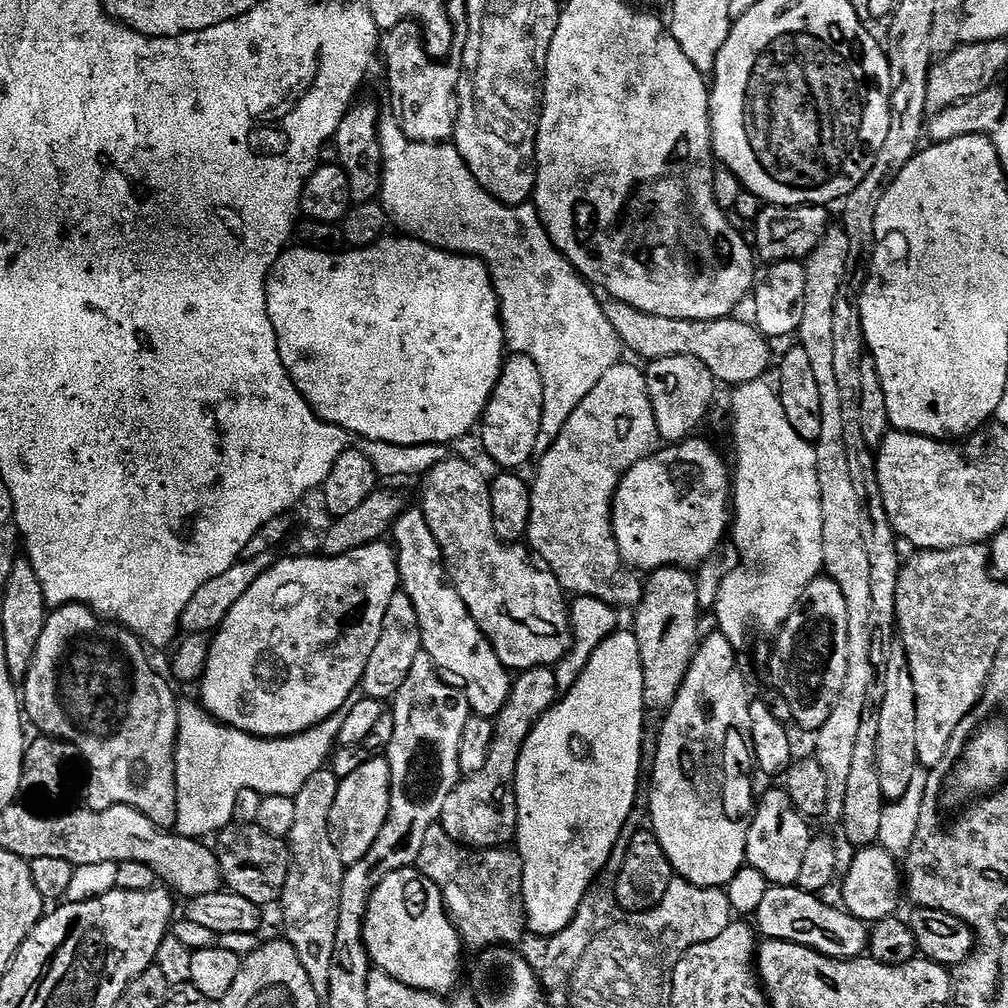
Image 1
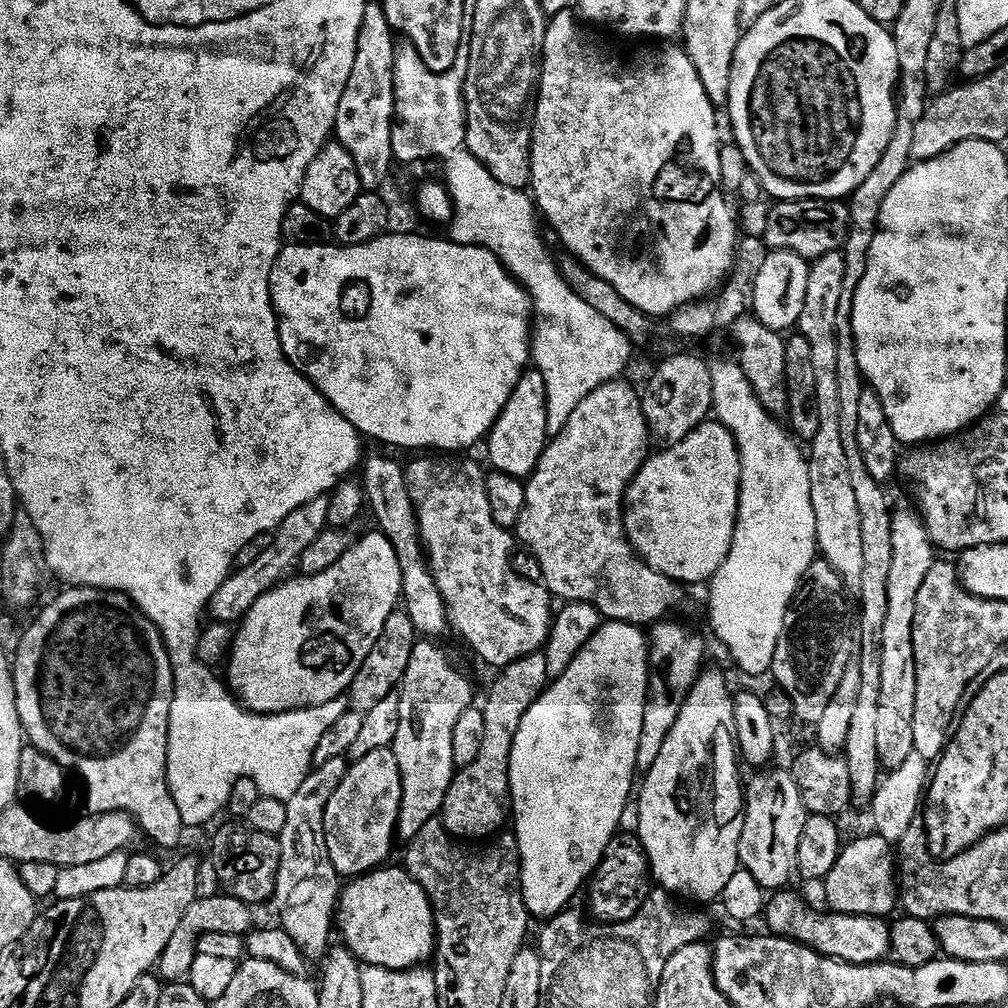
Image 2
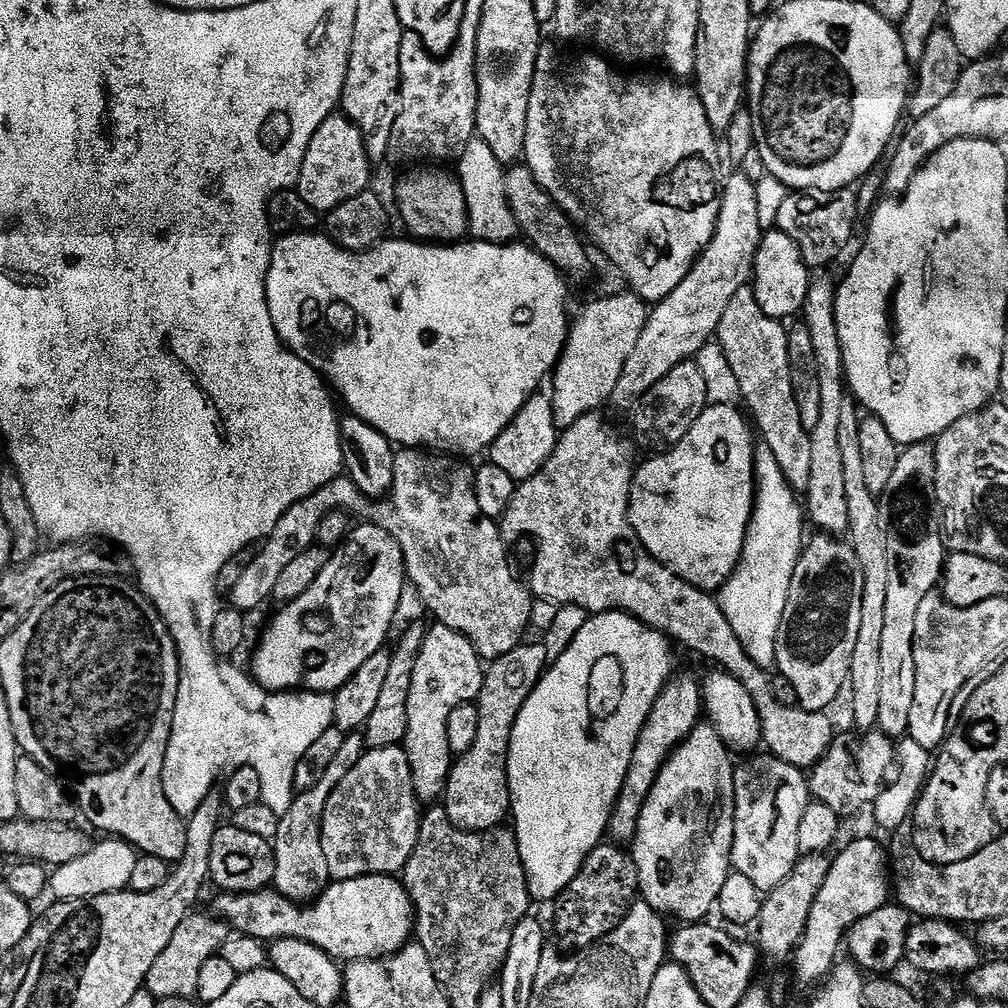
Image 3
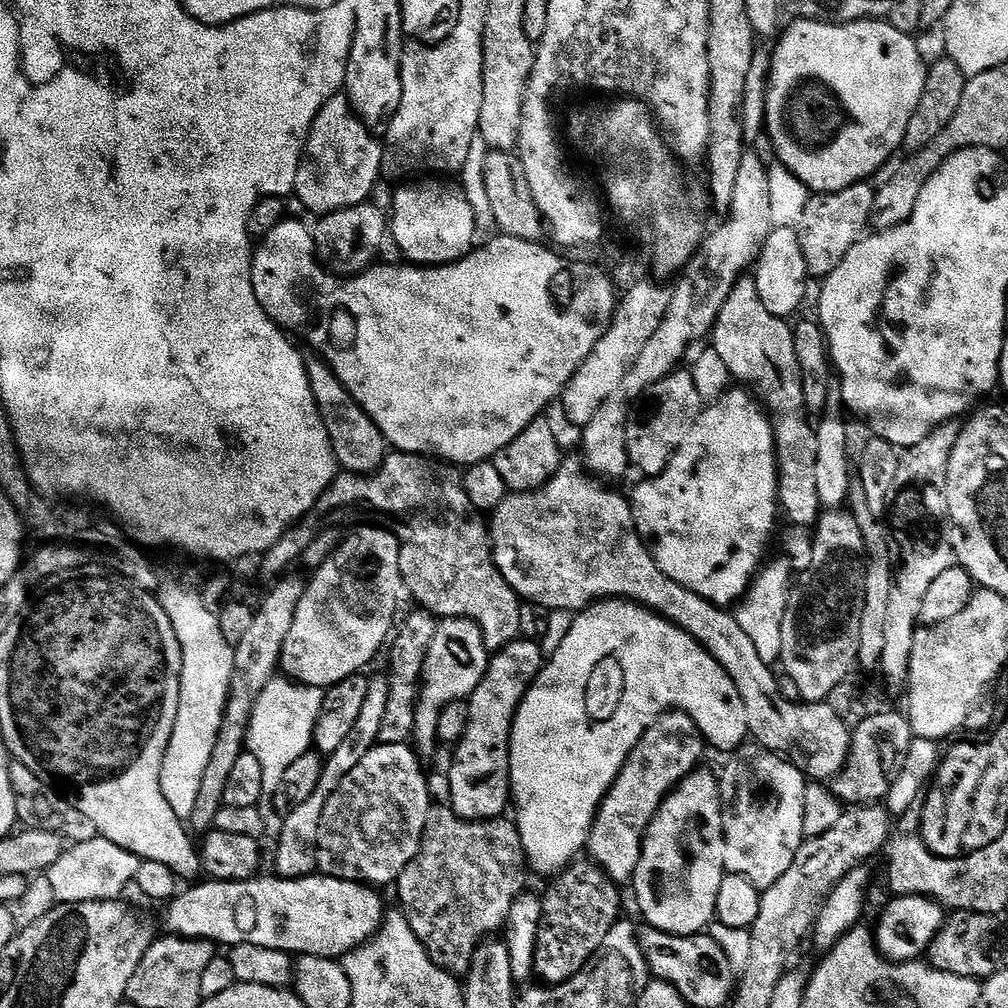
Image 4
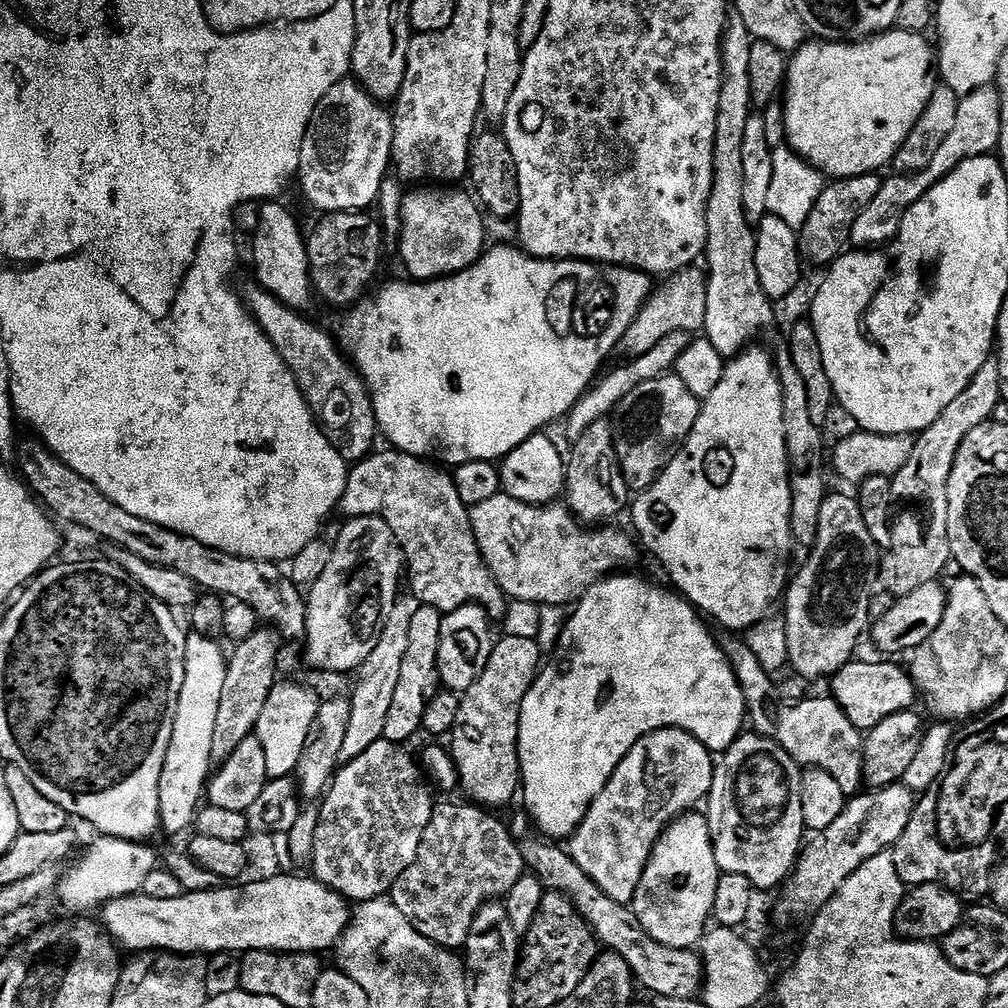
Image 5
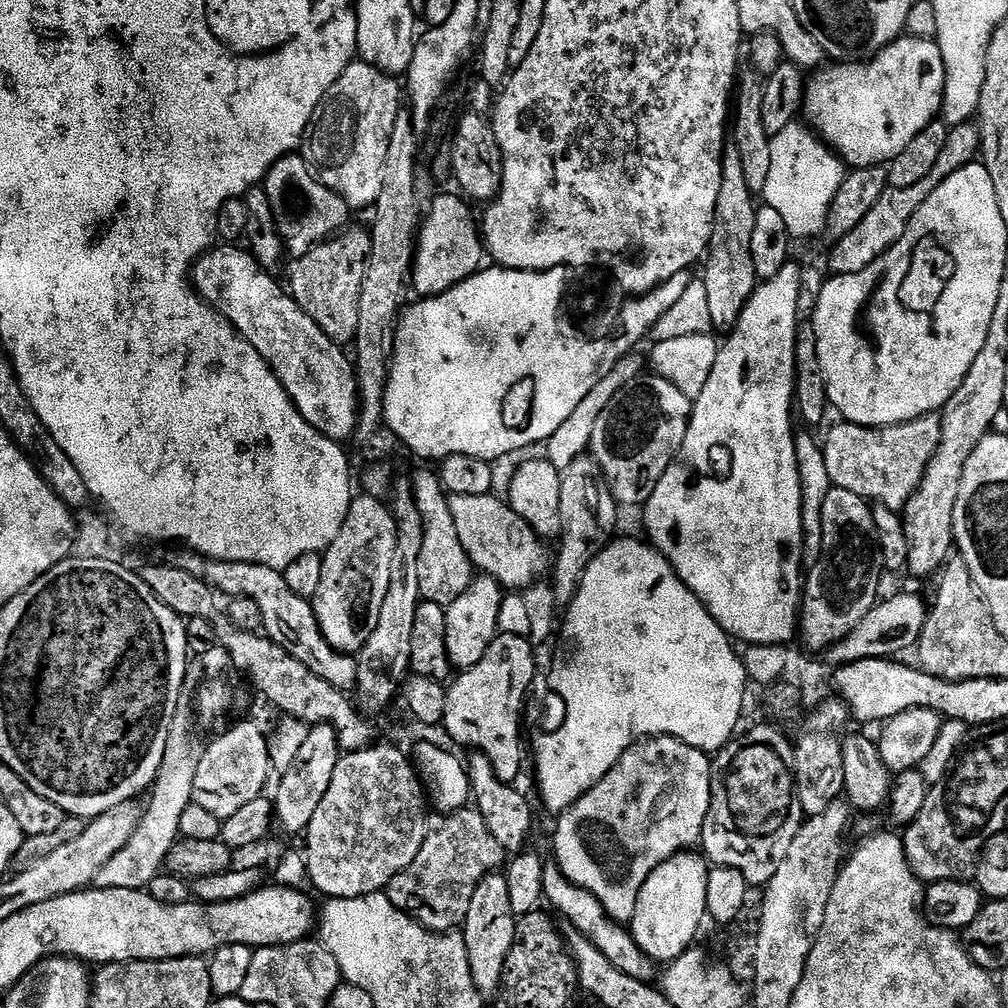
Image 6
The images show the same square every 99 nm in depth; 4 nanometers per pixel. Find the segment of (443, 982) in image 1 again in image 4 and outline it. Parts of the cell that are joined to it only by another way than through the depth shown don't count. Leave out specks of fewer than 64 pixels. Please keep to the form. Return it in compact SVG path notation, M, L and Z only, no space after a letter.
M276 874L264 876L257 875L255 878L247 880L214 880L205 879L205 884L196 884L193 888L185 887L175 900L167 905L168 908L168 929L167 931L174 936L182 936L185 940L211 940L217 946L235 946L238 944L250 943L254 946L266 946L270 950L282 950L289 954L295 954L297 957L306 955L321 956L324 959L336 960L342 958L347 952L352 952L360 944L365 944L372 939L372 935L379 930L380 925L384 923L386 915L386 907L380 901L380 896L375 887L361 884L359 880L340 880L337 876L325 876L323 874L313 874L310 876L302 876L296 879L281 879Z

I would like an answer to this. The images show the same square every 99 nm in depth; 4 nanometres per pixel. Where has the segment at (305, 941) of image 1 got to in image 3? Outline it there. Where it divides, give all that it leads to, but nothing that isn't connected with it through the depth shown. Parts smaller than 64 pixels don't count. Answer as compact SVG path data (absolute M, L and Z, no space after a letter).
M360 734L345 735L344 745L338 754L331 757L325 766L324 772L319 773L316 785L308 792L300 792L293 799L290 810L281 819L280 829L274 841L276 849L276 878L275 891L282 893L288 900L297 902L312 902L328 887L331 876L326 861L326 854L322 848L320 824L324 821L326 802L330 794L354 770L354 766L366 751L366 740Z

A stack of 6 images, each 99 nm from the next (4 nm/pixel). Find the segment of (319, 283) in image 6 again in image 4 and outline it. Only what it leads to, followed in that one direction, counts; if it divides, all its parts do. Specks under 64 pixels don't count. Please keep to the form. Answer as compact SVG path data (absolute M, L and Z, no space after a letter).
M365 202L358 206L350 206L349 208L338 210L337 212L326 212L317 220L320 220L317 224L314 224L317 257L320 263L323 264L329 272L341 278L357 275L373 267L378 260L376 255L379 254L380 247L383 246L384 240L386 244L386 237L390 232L390 220L386 215L385 209L383 212L382 209L375 208L372 202Z

